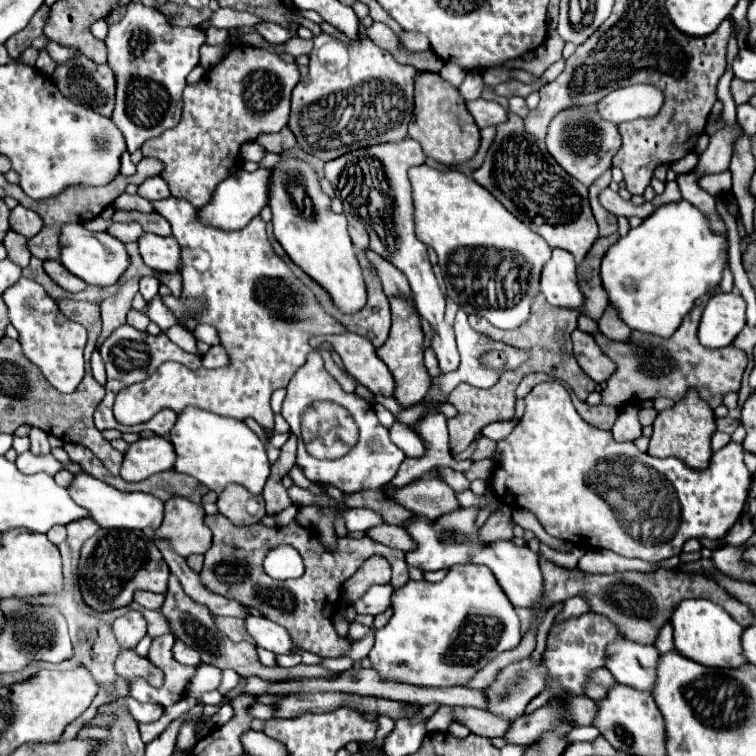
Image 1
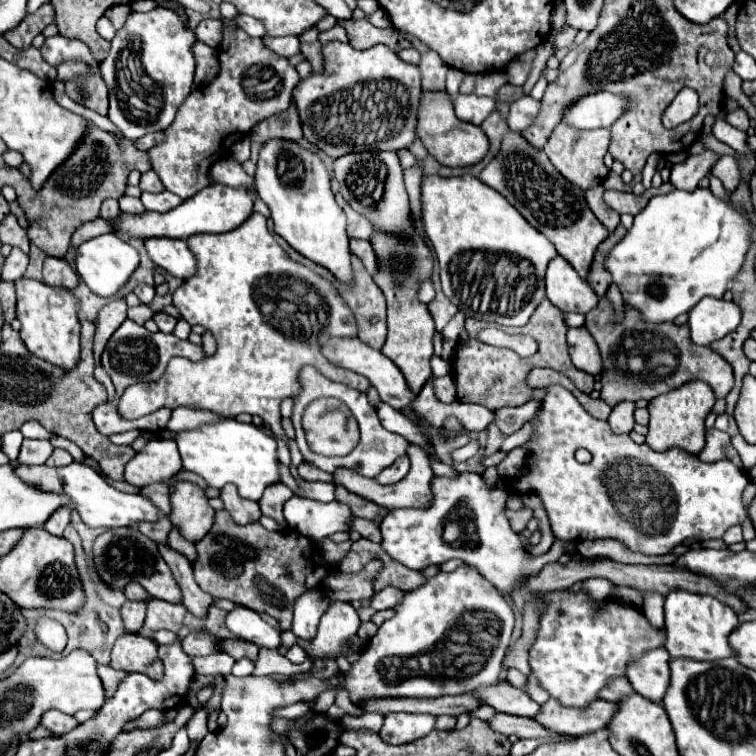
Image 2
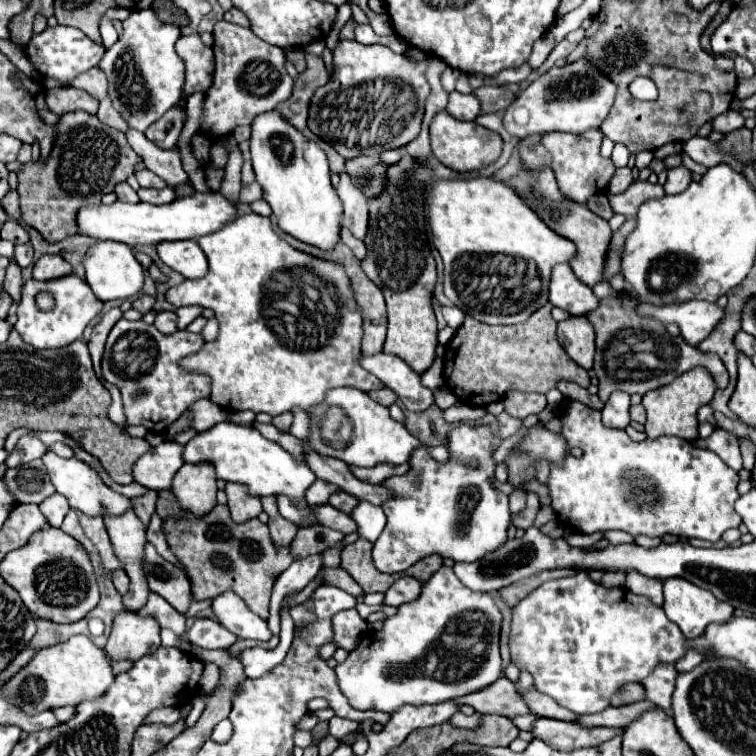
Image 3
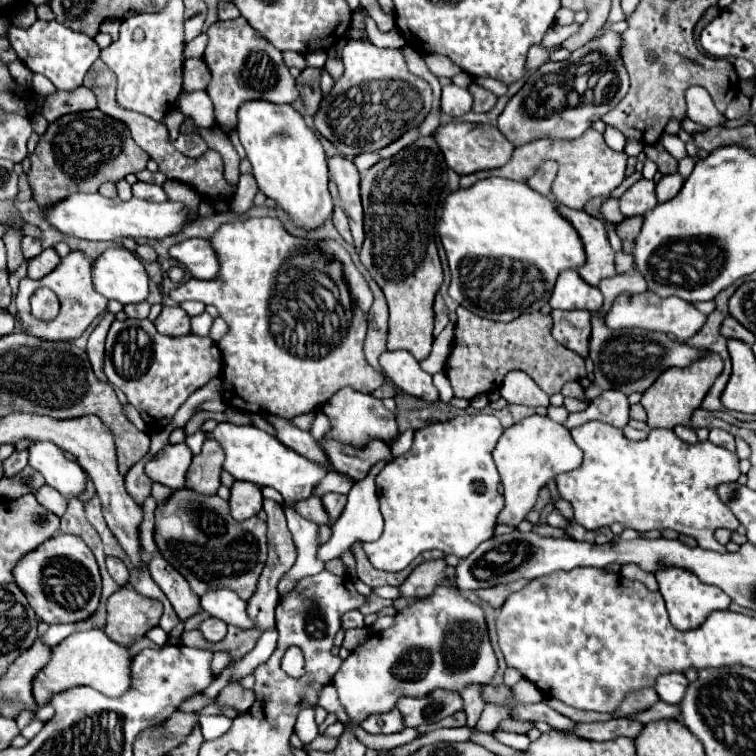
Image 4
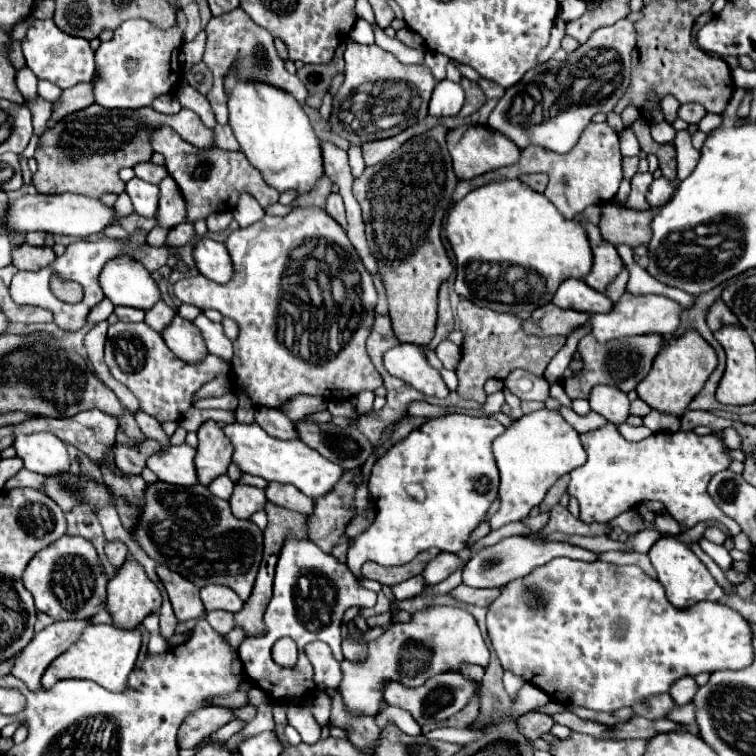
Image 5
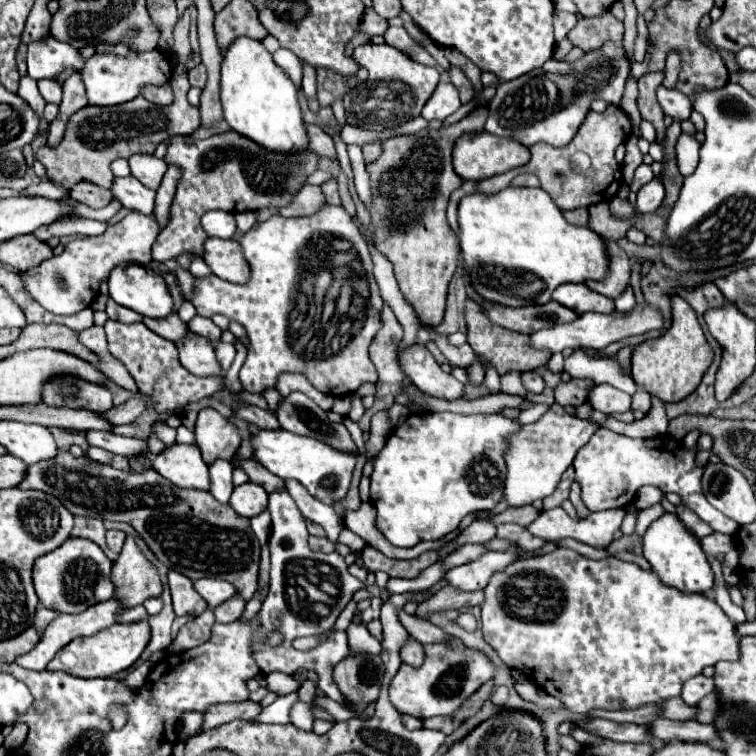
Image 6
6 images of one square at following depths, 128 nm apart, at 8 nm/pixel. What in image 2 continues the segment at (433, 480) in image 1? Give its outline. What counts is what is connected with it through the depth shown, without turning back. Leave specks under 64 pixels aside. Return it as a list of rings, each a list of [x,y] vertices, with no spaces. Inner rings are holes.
[[[410,446],[407,455],[410,459],[410,472],[404,480],[396,482],[394,486],[382,486],[378,482],[374,482],[372,478],[364,478],[356,472],[352,472],[350,468],[340,468],[340,472],[334,472],[332,478],[334,478],[334,484],[340,484],[344,486],[346,490],[382,506],[382,508],[422,508],[422,506],[428,506],[430,500],[432,500],[432,492],[430,492],[430,480],[432,480],[432,468],[430,468],[430,462],[428,462],[428,456],[422,448],[418,446]]]

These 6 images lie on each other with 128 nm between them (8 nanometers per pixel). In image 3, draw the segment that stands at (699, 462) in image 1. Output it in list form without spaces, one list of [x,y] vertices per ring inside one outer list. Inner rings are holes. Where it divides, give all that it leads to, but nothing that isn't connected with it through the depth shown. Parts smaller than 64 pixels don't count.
[[[694,368],[686,374],[680,374],[672,384],[648,392],[642,398],[642,406],[646,408],[646,414],[648,414],[646,436],[648,438],[678,436],[684,440],[694,440],[698,436],[696,412],[700,406],[704,406],[712,400],[714,392],[716,392],[716,384],[712,380],[712,374],[706,368]]]

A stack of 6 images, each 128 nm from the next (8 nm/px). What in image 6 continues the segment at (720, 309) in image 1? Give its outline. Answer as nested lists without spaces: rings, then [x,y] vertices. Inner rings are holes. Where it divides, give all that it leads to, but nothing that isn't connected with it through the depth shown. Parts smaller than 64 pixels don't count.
[[[636,304],[632,312],[612,312],[612,314],[586,312],[586,314],[580,314],[574,322],[544,328],[540,332],[532,332],[530,346],[536,350],[548,350],[550,354],[562,352],[564,348],[594,348],[594,350],[598,350],[598,348],[606,348],[612,342],[620,342],[624,338],[644,334],[654,328],[662,328],[662,322],[664,320],[662,320],[660,312],[656,308],[652,308],[650,304],[644,304],[644,306]]]

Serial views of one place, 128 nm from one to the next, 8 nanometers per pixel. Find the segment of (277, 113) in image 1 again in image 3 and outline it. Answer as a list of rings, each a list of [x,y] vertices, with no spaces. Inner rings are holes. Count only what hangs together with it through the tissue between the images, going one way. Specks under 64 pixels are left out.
[[[226,20],[216,22],[214,30],[214,82],[206,92],[204,118],[200,134],[210,140],[228,136],[236,126],[248,126],[254,116],[276,108],[292,94],[292,78],[286,72],[284,50],[260,40],[250,28],[230,24]],[[136,130],[126,132],[126,138],[130,146],[142,156],[146,168],[150,168],[154,174],[164,178],[168,186],[174,188],[176,184],[188,182],[188,176],[184,176],[184,170],[182,170],[178,148],[162,150],[154,142],[150,142],[142,132],[136,132]]]

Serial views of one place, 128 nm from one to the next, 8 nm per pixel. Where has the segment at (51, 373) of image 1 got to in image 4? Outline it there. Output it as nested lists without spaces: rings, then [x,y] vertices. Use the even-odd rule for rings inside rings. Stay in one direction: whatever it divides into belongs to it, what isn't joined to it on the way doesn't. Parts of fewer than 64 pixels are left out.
[[[72,250],[68,256],[64,256],[60,260],[60,264],[48,276],[40,278],[40,280],[32,280],[32,278],[26,276],[26,278],[20,280],[18,294],[14,296],[14,300],[16,300],[18,318],[26,326],[26,332],[28,334],[38,336],[42,340],[74,340],[74,338],[78,338],[90,326],[90,322],[98,314],[102,314],[106,310],[108,300],[104,296],[100,296],[94,290],[94,284],[92,284],[92,268],[94,268],[94,262],[96,262],[96,258],[90,258],[86,252]],[[44,286],[50,288],[58,296],[58,300],[60,300],[60,314],[54,320],[50,320],[50,322],[40,322],[40,320],[32,318],[32,314],[30,314],[30,296],[38,288],[44,288]]]

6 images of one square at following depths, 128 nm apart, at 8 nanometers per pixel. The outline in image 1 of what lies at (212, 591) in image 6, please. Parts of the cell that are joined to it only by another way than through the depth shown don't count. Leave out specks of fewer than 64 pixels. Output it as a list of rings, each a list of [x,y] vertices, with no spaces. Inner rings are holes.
[[[248,616],[244,620],[244,628],[260,648],[266,648],[274,654],[290,654],[294,650],[294,642],[290,634],[282,626],[270,622],[264,616]]]

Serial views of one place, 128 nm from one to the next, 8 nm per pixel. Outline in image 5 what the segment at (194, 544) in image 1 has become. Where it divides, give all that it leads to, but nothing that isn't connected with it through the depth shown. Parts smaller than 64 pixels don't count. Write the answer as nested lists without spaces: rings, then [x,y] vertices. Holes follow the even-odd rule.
[[[208,420],[198,428],[198,454],[196,454],[196,470],[198,482],[208,486],[216,476],[226,474],[232,462],[232,442],[222,434],[222,428]]]

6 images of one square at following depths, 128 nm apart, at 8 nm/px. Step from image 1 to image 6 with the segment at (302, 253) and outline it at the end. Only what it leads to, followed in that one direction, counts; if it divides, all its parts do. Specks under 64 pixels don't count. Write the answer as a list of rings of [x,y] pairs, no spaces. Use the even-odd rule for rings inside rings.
[[[244,36],[236,38],[230,48],[226,48],[222,58],[220,94],[224,120],[232,130],[272,152],[300,152],[308,146],[308,136],[300,116],[296,92],[298,90],[290,76],[274,62],[272,54],[260,40]]]

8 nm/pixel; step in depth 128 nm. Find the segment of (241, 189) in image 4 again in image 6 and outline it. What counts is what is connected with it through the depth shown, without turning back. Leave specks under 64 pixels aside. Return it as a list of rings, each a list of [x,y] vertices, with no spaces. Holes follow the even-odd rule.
[[[240,212],[240,214],[236,214],[236,222],[238,222],[238,228],[242,232],[248,232],[254,226],[254,222],[256,222],[254,212]]]

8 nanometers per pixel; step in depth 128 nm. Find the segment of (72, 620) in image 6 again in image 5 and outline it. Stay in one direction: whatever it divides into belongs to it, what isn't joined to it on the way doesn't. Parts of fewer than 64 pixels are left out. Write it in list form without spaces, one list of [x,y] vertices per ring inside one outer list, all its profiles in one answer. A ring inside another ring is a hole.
[[[62,620],[46,626],[32,638],[28,648],[20,652],[12,674],[24,680],[30,690],[38,690],[40,678],[50,662],[66,652],[70,644],[74,644],[88,624],[90,620]]]

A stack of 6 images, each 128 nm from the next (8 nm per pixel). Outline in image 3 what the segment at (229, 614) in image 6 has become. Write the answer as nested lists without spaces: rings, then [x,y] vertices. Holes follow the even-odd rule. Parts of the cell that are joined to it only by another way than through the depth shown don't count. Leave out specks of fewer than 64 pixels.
[[[198,618],[190,632],[186,632],[188,640],[196,646],[202,646],[202,648],[210,648],[210,650],[216,650],[216,648],[230,648],[238,638],[228,632],[222,624],[218,624],[216,620],[212,618]]]

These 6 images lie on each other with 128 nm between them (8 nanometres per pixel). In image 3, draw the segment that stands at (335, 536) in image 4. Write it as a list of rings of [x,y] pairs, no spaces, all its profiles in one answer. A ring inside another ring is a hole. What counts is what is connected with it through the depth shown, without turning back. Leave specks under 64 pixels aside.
[[[358,500],[356,508],[350,514],[358,526],[358,530],[356,530],[358,538],[374,544],[378,540],[378,536],[382,534],[384,524],[386,524],[386,516],[384,516],[382,508],[376,504],[368,504],[366,500]],[[312,554],[312,556],[306,556],[302,560],[294,560],[290,564],[290,568],[278,576],[278,580],[274,584],[274,590],[272,590],[270,616],[268,616],[268,624],[270,624],[272,634],[280,632],[280,616],[278,616],[278,612],[280,612],[282,598],[290,590],[296,590],[296,586],[306,586],[316,576],[316,572],[320,570],[322,564],[324,564],[324,556],[322,554]]]

